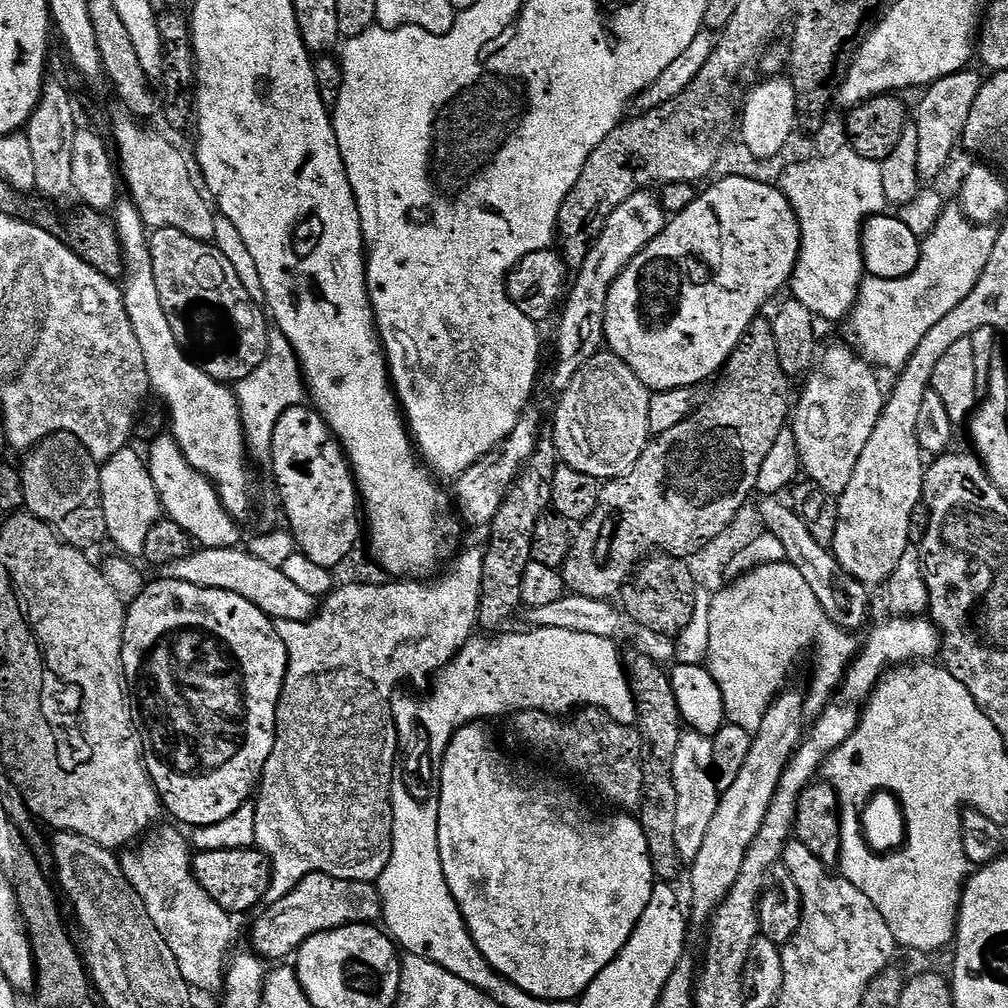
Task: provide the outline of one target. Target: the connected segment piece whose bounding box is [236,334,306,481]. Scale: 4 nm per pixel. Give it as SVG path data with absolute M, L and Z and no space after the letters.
M279 334L269 335L264 361L244 380L237 383L237 400L243 418L244 444L249 461L258 466L261 476L273 479L273 432L278 418L288 408L297 407L305 399L306 384L298 367L296 352L290 342Z

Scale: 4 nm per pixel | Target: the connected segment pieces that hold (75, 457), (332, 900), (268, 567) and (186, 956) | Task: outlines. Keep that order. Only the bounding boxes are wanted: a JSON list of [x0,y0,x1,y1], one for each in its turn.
[[19,435,101,520],[251,872,382,962],[162,548,318,621],[119,828,233,993]]

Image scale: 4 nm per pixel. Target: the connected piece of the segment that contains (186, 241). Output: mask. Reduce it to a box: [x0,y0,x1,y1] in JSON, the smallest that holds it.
[148,228,258,320]

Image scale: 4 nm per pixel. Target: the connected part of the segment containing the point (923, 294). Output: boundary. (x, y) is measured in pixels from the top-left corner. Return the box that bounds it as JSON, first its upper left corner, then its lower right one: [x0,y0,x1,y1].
[846,207,996,369]

